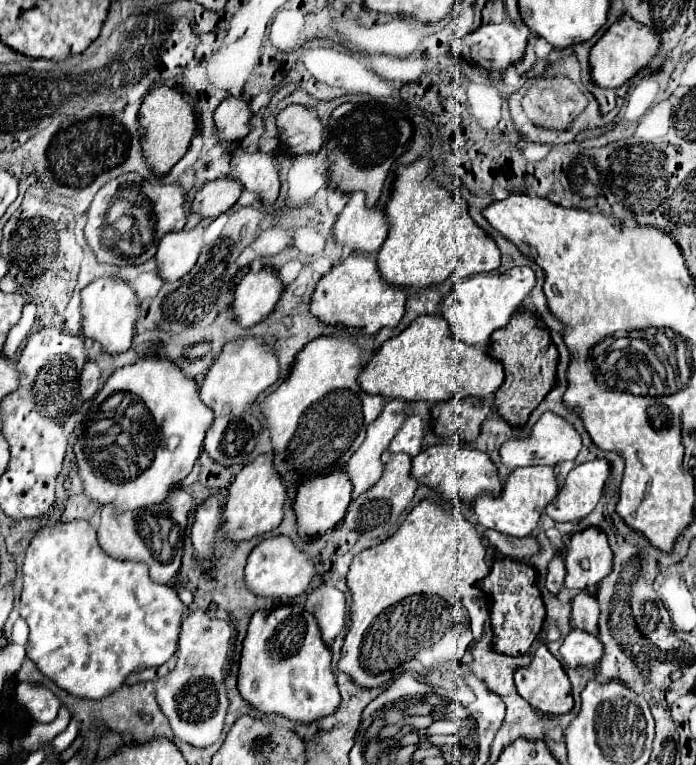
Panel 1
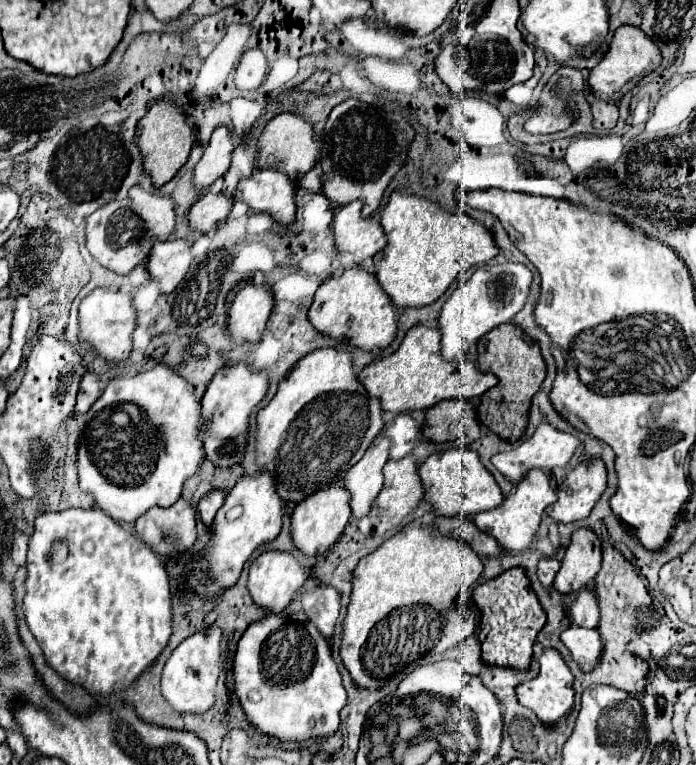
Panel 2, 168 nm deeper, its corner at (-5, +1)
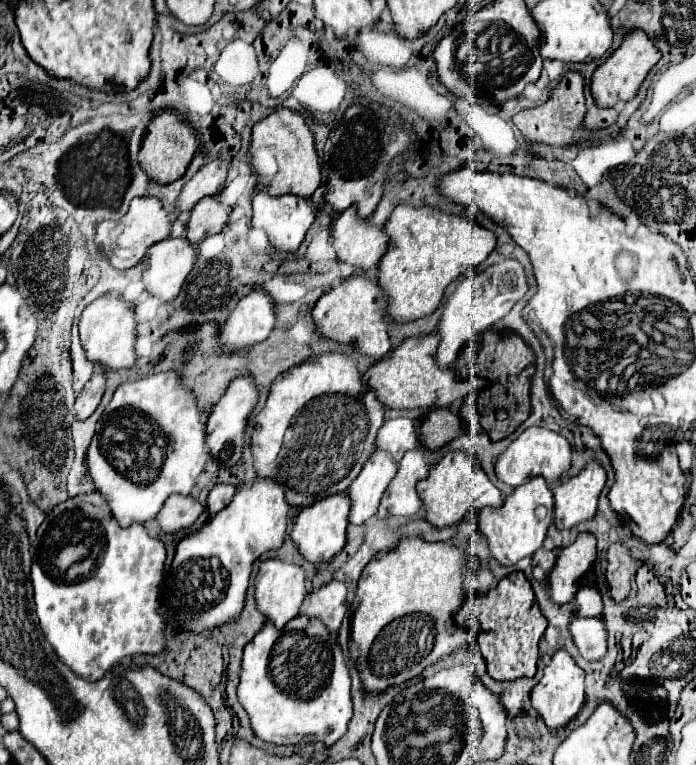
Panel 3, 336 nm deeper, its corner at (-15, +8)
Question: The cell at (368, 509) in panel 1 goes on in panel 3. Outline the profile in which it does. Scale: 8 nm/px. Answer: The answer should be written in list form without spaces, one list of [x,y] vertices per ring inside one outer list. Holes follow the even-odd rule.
[[[422,449],[408,451],[400,465],[398,473],[388,485],[376,517],[392,519],[392,517],[406,517],[414,515],[422,509],[422,499],[416,493],[416,483],[428,475],[428,463],[424,459]]]

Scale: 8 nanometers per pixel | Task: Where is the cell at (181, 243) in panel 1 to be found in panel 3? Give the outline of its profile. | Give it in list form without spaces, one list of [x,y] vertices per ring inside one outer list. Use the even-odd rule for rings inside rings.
[[[168,237],[154,243],[142,259],[148,293],[158,295],[162,301],[176,299],[196,257],[196,247],[188,239]]]

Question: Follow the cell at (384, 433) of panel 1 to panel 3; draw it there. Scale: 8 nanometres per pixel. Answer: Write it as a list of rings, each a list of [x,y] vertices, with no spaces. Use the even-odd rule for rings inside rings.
[[[376,449],[370,455],[360,475],[352,481],[348,489],[348,495],[352,499],[352,509],[350,509],[352,525],[362,525],[368,517],[376,513],[380,505],[380,497],[386,491],[392,477],[396,475],[396,469],[398,463],[382,449]]]

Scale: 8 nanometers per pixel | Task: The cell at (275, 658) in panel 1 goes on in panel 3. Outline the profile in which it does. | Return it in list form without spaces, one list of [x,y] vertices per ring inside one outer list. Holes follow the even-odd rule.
[[[266,621],[260,633],[256,633],[244,647],[238,699],[250,717],[252,731],[262,741],[276,745],[302,741],[322,741],[324,745],[336,743],[346,733],[352,719],[350,673],[336,637],[310,637],[298,629],[276,629],[270,621]]]

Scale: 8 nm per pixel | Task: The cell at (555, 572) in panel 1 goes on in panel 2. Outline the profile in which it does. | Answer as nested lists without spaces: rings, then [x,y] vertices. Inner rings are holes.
[[[542,558],[542,560],[538,562],[538,566],[536,566],[536,574],[538,574],[540,584],[542,584],[546,590],[552,588],[552,580],[554,580],[558,568],[560,568],[560,562],[554,560],[554,558]]]

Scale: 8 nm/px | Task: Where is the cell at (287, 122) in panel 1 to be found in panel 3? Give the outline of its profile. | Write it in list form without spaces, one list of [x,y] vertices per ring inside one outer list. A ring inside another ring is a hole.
[[[276,109],[274,113],[270,113],[266,119],[262,119],[260,123],[256,123],[254,125],[254,129],[252,129],[252,143],[250,143],[250,155],[252,155],[252,167],[254,167],[254,171],[256,171],[256,175],[258,175],[258,181],[262,183],[262,185],[268,185],[268,191],[272,193],[272,195],[284,195],[284,193],[294,193],[294,195],[300,195],[300,197],[310,197],[314,191],[316,191],[316,187],[320,185],[320,163],[318,163],[318,153],[316,153],[316,143],[314,143],[314,135],[312,135],[312,131],[310,131],[310,127],[306,125],[306,121],[304,121],[304,117],[300,115],[300,113],[296,113],[296,111],[290,111],[290,109]],[[256,147],[266,147],[270,153],[272,153],[272,157],[274,157],[274,161],[276,161],[276,173],[272,175],[272,167],[254,167],[254,149]]]

